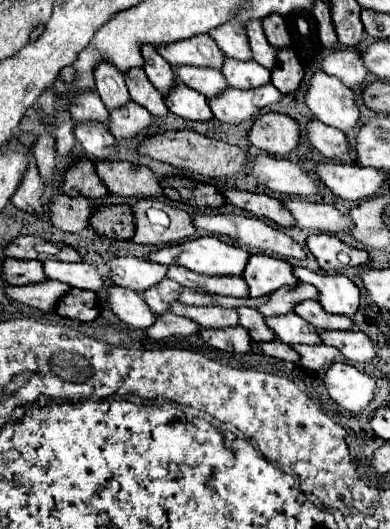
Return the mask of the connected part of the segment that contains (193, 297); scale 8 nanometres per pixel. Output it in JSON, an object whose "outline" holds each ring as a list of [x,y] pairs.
{"outline":[[[184,288],[180,292],[180,302],[188,304],[188,306],[222,306],[222,308],[248,306],[248,308],[258,308],[266,300],[268,300],[268,296],[264,296],[264,298],[228,298],[228,296],[208,294],[208,292],[196,292],[190,288]]]}

